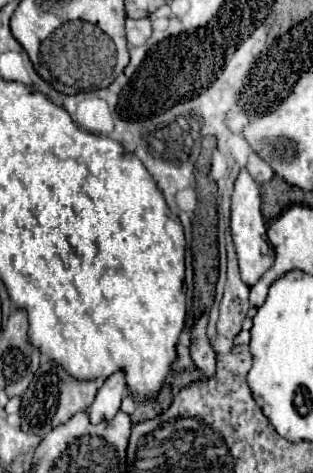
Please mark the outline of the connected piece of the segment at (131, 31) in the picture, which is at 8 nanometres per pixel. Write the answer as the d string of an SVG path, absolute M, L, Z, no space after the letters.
M126 19L126 35L130 45L144 45L148 37L152 35L152 25L150 19Z

